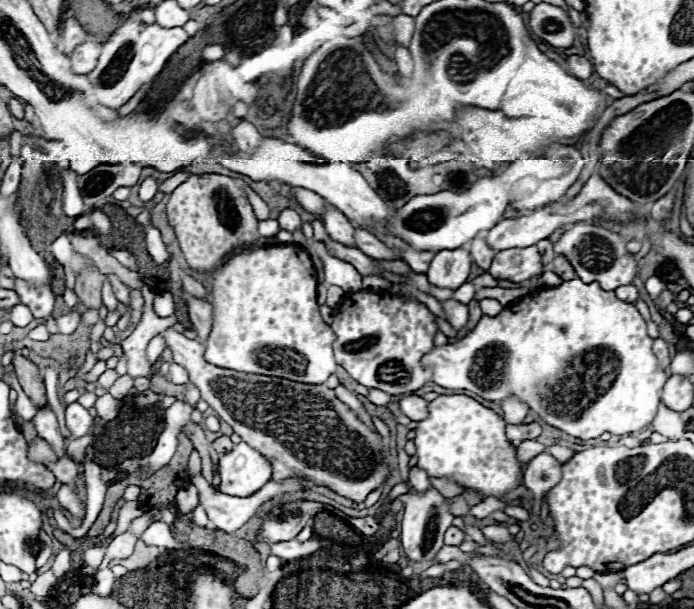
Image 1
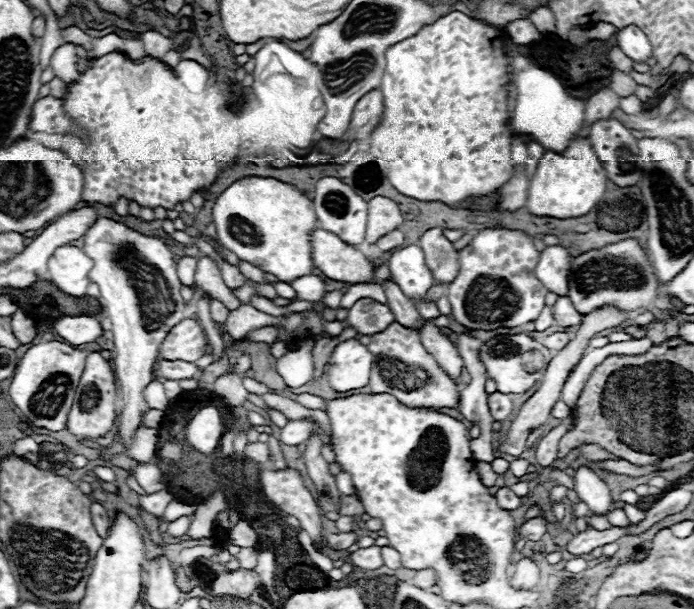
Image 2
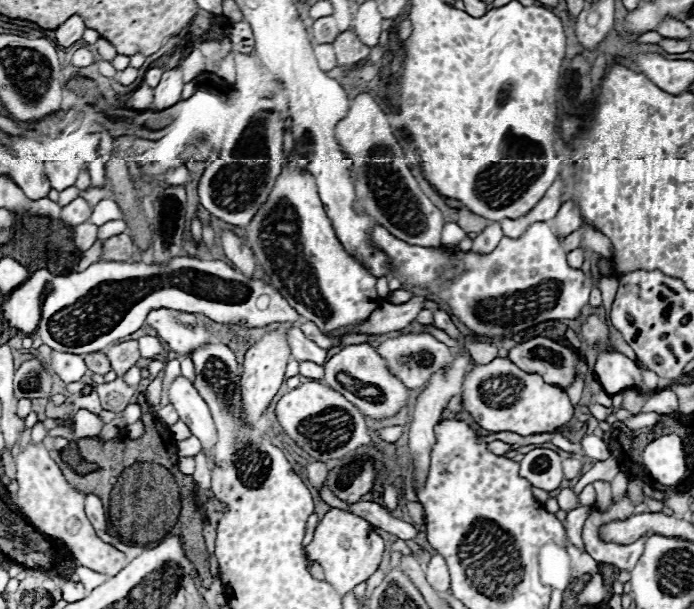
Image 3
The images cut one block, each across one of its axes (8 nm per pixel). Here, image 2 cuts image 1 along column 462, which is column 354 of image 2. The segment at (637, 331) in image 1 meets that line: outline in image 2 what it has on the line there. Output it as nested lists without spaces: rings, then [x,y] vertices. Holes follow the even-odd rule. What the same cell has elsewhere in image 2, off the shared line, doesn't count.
[[[356,338],[340,342],[328,358],[326,380],[336,392],[364,388],[370,378],[372,354]]]

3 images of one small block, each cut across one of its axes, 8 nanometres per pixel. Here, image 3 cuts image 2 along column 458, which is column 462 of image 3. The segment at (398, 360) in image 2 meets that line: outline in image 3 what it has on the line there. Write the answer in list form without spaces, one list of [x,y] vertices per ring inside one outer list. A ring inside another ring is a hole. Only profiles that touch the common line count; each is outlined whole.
[[[508,358],[474,364],[462,388],[464,408],[488,432],[514,432],[520,436],[554,432],[574,416],[574,406],[562,388],[546,384],[538,374],[522,372]]]

